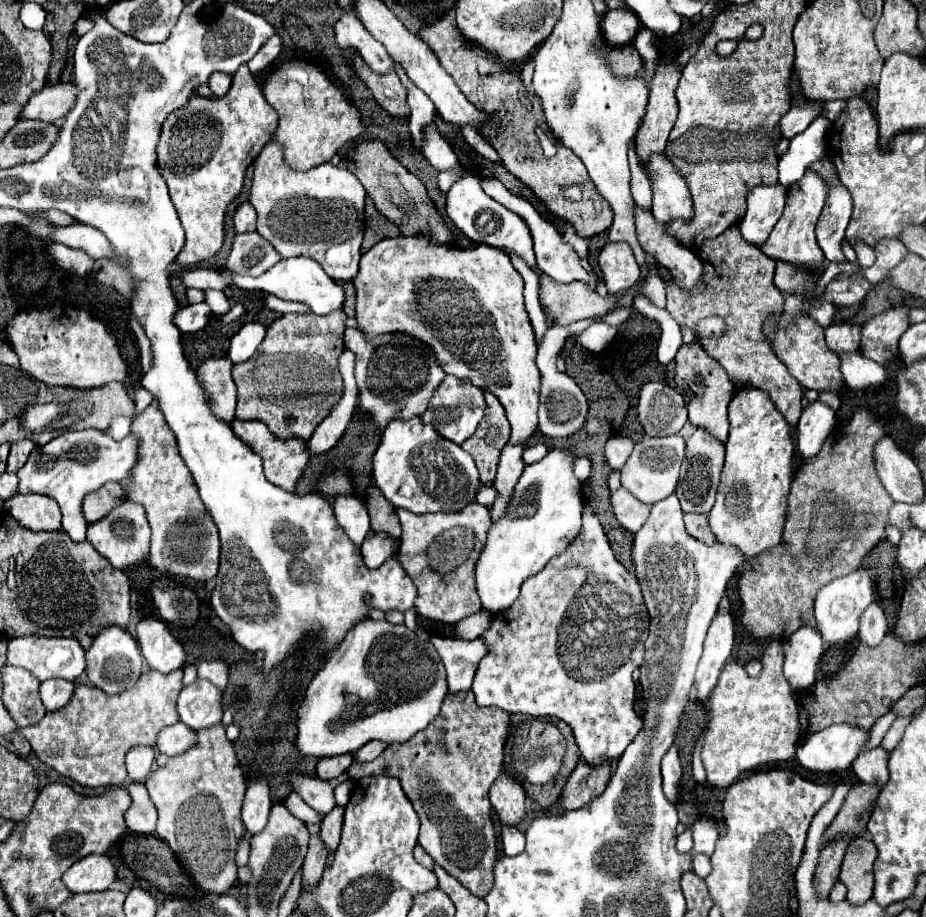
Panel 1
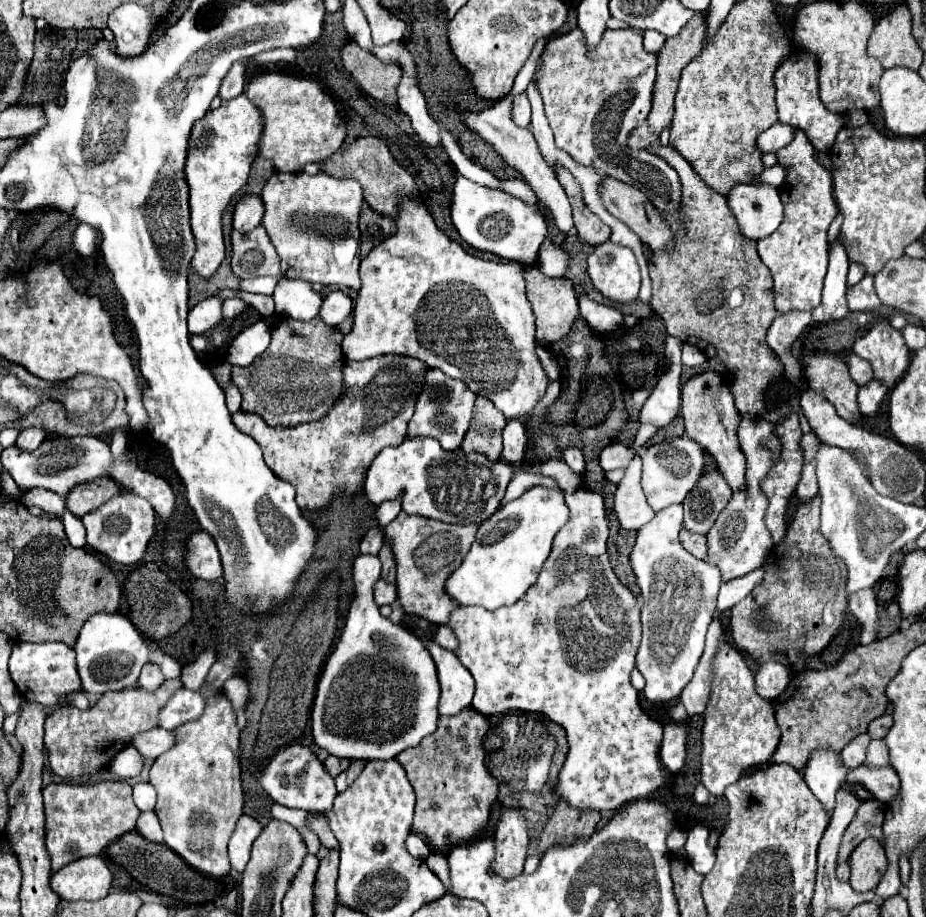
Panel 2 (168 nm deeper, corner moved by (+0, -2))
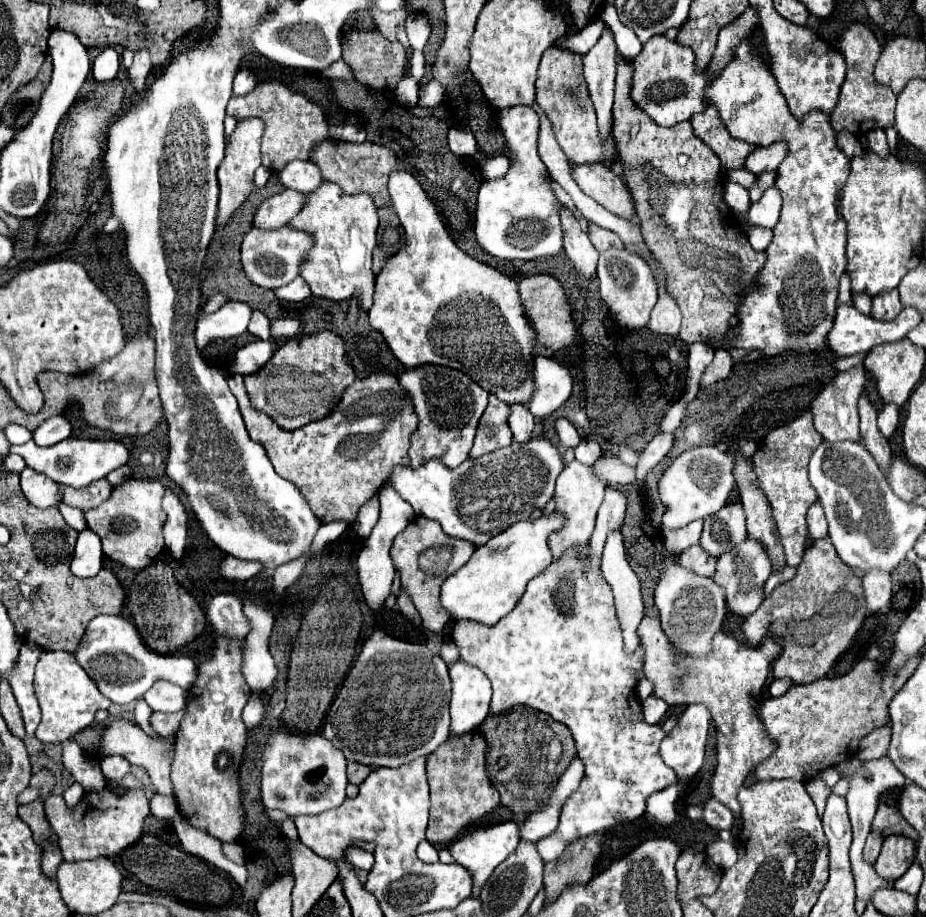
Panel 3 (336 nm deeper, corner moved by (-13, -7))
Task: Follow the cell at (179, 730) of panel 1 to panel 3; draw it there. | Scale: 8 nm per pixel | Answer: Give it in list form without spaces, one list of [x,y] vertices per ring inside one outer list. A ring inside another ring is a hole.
[[[119,718],[119,720],[111,720],[111,722],[105,726],[103,738],[99,740],[99,750],[97,750],[97,756],[99,756],[99,758],[115,756],[115,754],[127,758],[131,764],[145,766],[145,770],[149,772],[151,782],[153,782],[153,786],[155,786],[155,792],[157,792],[157,794],[163,794],[163,796],[169,796],[169,798],[173,798],[173,800],[177,800],[175,790],[173,790],[173,784],[171,784],[171,778],[169,778],[173,746],[169,746],[167,742],[149,738],[137,724],[133,724],[131,720]]]

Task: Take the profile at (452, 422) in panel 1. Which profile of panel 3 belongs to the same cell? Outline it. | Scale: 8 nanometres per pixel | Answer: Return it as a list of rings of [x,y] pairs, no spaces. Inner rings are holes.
[[[421,364],[407,370],[399,378],[399,386],[409,394],[415,406],[415,414],[419,416],[419,426],[411,436],[409,448],[411,466],[423,466],[429,460],[439,460],[453,470],[461,462],[465,462],[473,446],[477,422],[487,408],[489,392],[477,386],[461,370],[437,364]]]

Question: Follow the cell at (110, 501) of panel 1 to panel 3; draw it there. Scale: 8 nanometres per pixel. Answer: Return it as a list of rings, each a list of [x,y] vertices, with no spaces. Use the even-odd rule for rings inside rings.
[[[103,478],[103,480],[95,480],[85,488],[71,488],[65,486],[63,488],[63,502],[69,506],[75,506],[79,510],[89,510],[95,508],[99,504],[103,504],[109,494],[111,494],[113,486]]]

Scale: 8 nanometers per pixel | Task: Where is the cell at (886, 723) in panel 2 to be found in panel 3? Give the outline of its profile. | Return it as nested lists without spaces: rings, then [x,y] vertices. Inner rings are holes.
[[[889,726],[877,728],[877,730],[873,730],[871,734],[867,734],[867,736],[859,742],[859,750],[857,750],[855,756],[857,756],[861,762],[881,758],[881,756],[887,754],[889,740],[891,740],[891,730],[889,730]]]

